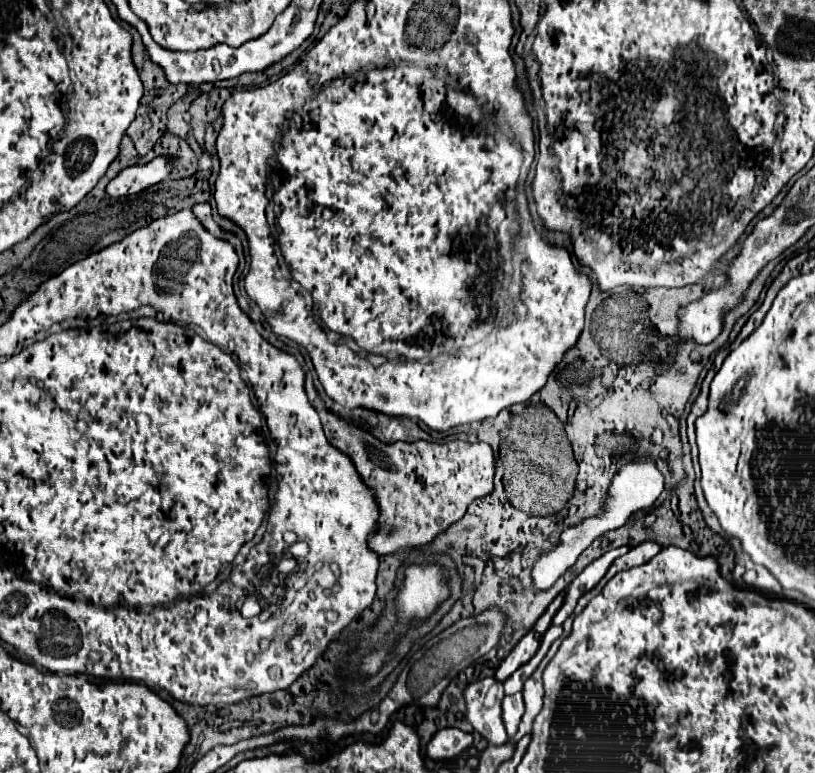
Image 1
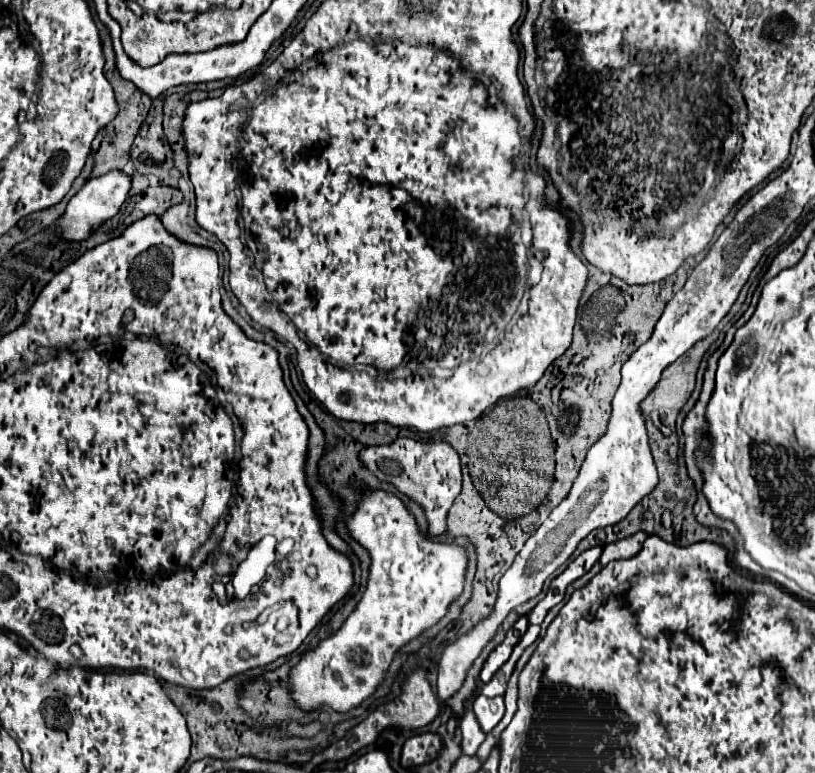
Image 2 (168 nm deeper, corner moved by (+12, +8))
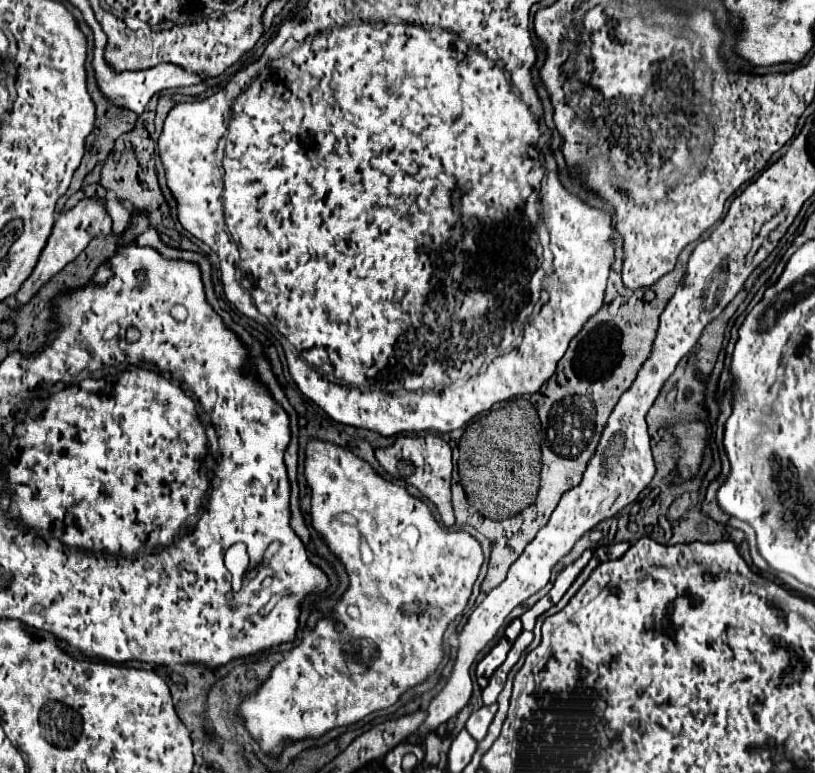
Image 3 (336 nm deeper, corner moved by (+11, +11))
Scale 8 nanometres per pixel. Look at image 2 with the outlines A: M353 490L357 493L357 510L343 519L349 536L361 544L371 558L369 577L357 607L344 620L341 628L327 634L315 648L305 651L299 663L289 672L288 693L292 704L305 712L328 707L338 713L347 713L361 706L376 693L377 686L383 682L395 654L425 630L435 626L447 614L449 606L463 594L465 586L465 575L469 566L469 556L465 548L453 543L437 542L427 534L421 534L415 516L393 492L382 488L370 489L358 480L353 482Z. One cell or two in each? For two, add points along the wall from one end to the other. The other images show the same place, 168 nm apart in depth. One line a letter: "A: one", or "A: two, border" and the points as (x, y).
A: one

